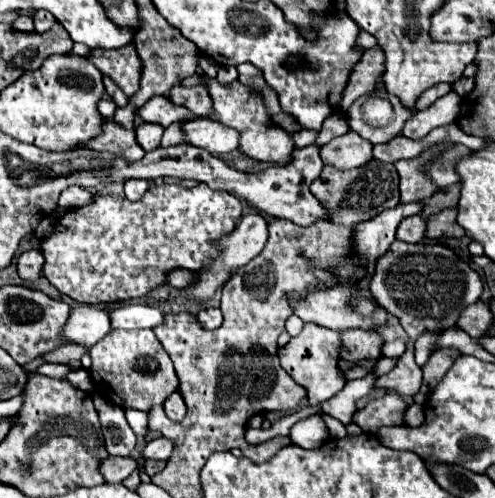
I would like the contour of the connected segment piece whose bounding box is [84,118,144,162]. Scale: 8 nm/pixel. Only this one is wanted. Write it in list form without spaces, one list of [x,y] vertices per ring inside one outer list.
[[[104,118],[102,132],[96,138],[90,138],[84,144],[84,148],[98,150],[98,152],[106,150],[106,152],[112,152],[112,154],[118,154],[118,156],[126,158],[128,162],[136,162],[144,154],[144,150],[136,142],[134,130],[122,128],[120,124],[114,122],[114,118]]]

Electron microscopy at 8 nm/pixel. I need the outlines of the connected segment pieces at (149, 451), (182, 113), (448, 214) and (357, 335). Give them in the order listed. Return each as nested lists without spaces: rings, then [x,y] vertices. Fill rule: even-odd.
[[[156,438],[146,444],[146,448],[142,450],[142,456],[156,458],[156,460],[168,460],[172,454],[172,448],[174,448],[174,444],[168,438]]]
[[[154,96],[150,98],[142,108],[136,110],[136,114],[144,120],[144,122],[154,122],[160,126],[170,126],[172,122],[178,122],[178,118],[194,118],[194,114],[186,112],[184,106],[176,106],[172,104],[166,96]]]
[[[456,208],[442,210],[438,214],[432,214],[428,218],[428,230],[426,238],[430,240],[440,240],[440,238],[460,238],[464,236],[464,228],[456,222]]]
[[[346,330],[340,338],[340,352],[342,360],[358,362],[358,360],[378,360],[380,358],[380,344],[382,336],[378,332],[366,330]]]

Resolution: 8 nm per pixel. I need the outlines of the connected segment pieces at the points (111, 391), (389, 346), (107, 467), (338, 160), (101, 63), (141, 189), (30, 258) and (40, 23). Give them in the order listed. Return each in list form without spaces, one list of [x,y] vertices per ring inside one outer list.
[[[112,330],[90,348],[90,376],[96,392],[120,408],[148,412],[178,390],[178,376],[172,360],[152,330]]]
[[[401,339],[394,340],[394,342],[384,342],[381,349],[381,355],[386,358],[398,358],[406,350],[404,342]]]
[[[110,456],[106,462],[102,462],[100,472],[102,472],[102,476],[106,478],[106,482],[122,482],[122,480],[128,478],[136,468],[138,468],[138,462],[136,462],[136,458],[132,458],[132,456],[126,456],[126,458]]]
[[[348,132],[344,136],[338,136],[322,146],[322,160],[324,164],[338,166],[338,170],[350,170],[364,166],[372,160],[372,144],[366,142],[360,134]]]
[[[128,44],[118,50],[92,50],[88,58],[102,74],[110,76],[126,96],[132,96],[140,88],[140,70],[142,62],[134,50],[134,44]]]
[[[130,179],[124,182],[125,196],[133,202],[140,200],[146,190],[148,190],[148,180]]]
[[[28,250],[18,256],[18,276],[22,280],[38,280],[42,276],[42,252],[40,250]]]
[[[44,10],[36,12],[32,18],[34,18],[34,32],[46,32],[56,24],[54,16],[50,12],[44,12]]]

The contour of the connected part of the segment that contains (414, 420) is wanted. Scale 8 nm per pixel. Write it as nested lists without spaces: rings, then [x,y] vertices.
[[[412,404],[406,412],[406,426],[418,426],[422,424],[422,418],[424,418],[424,408],[418,406],[418,404]]]

